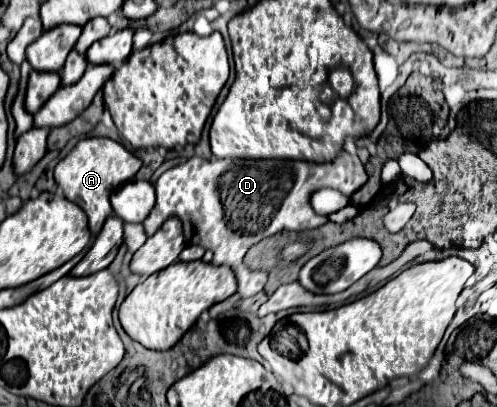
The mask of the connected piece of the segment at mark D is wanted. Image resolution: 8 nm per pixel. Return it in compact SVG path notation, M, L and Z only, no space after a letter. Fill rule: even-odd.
M345 150L335 160L325 164L305 162L305 160L203 160L195 156L159 176L159 180L155 182L157 204L151 210L149 220L145 218L143 226L147 236L151 236L169 216L177 216L187 226L191 224L197 234L197 244L201 244L207 250L213 250L215 254L213 264L227 264L233 268L239 282L237 292L241 294L241 298L247 298L263 290L269 274L265 270L255 270L255 272L249 270L243 264L245 252L259 240L269 238L283 230L303 232L303 230L319 228L321 224L327 222L327 218L319 216L313 210L309 200L311 194L317 192L321 186L331 186L331 188L339 188L345 196L351 196L357 188L361 188L361 184L365 184L365 180L367 180L367 174L359 156L349 154Z

